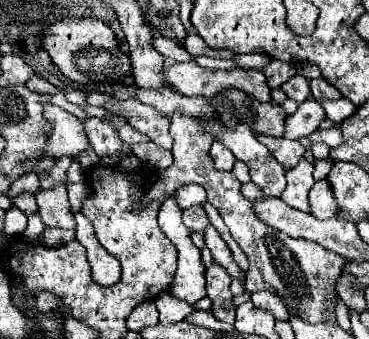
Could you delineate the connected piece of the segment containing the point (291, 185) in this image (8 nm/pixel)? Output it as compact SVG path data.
M302 159L294 169L286 171L288 185L286 185L284 193L282 193L282 201L288 207L294 207L298 211L310 211L308 193L310 193L312 185L314 185L312 171L314 171L314 167L306 159Z

